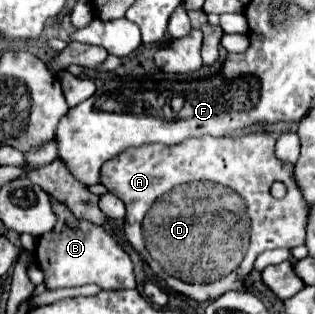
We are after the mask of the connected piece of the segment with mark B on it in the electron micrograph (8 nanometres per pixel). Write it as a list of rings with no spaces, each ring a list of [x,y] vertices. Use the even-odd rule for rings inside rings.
[[[52,200],[52,208],[58,216],[58,224],[52,232],[38,238],[34,250],[34,258],[38,266],[44,270],[46,288],[66,288],[66,286],[82,286],[82,284],[98,284],[102,290],[136,288],[132,262],[128,254],[102,226],[76,220],[72,212],[56,200]]]

